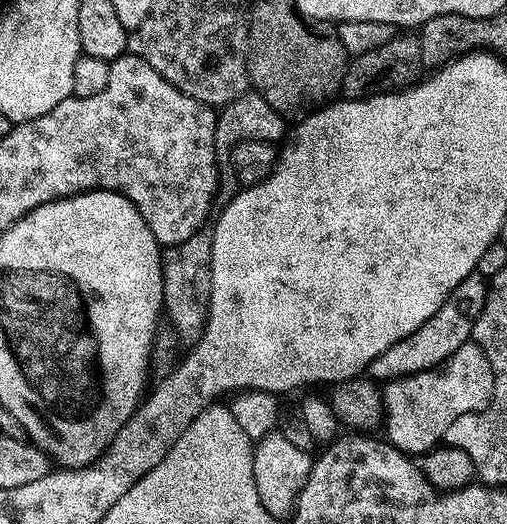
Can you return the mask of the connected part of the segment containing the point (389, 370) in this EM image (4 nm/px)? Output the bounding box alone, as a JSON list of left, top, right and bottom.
[368,272,487,384]

